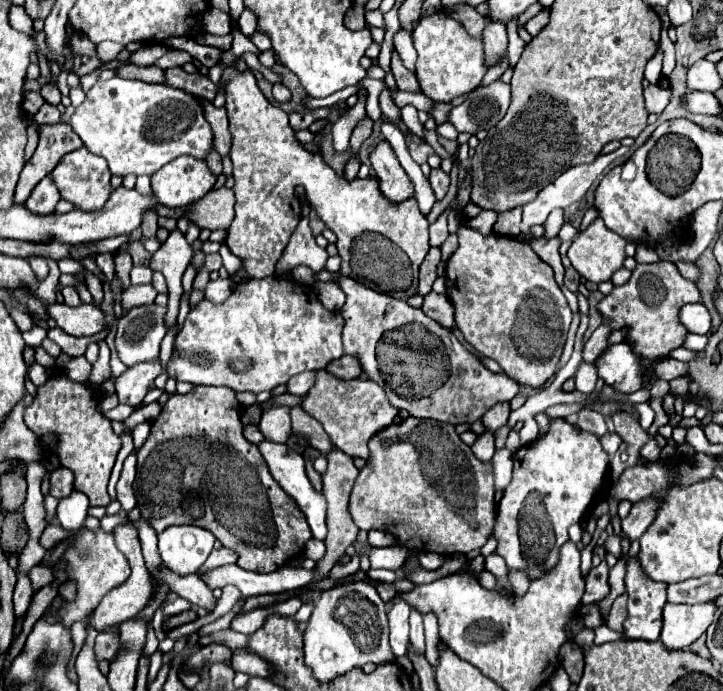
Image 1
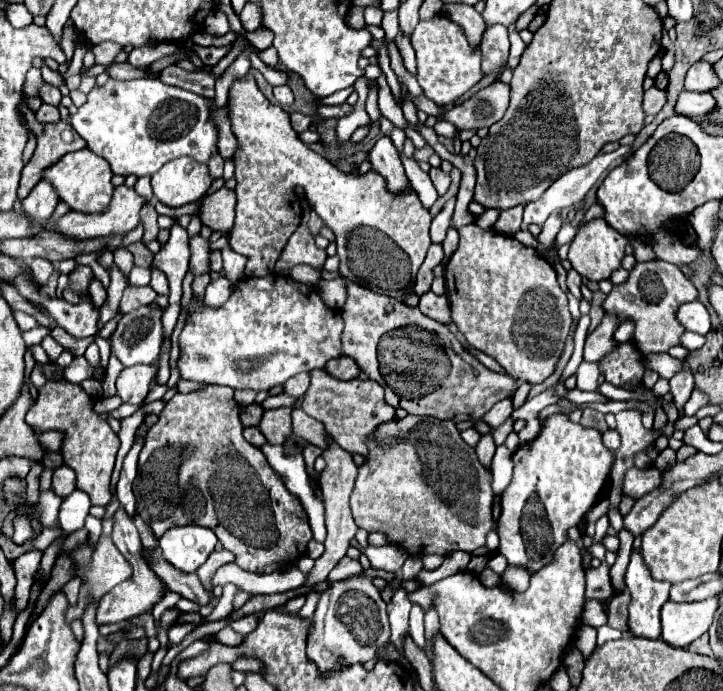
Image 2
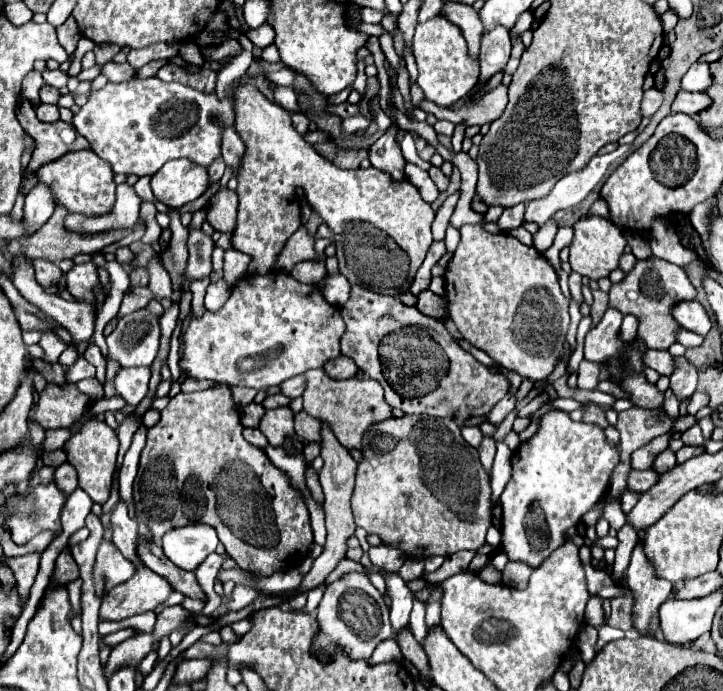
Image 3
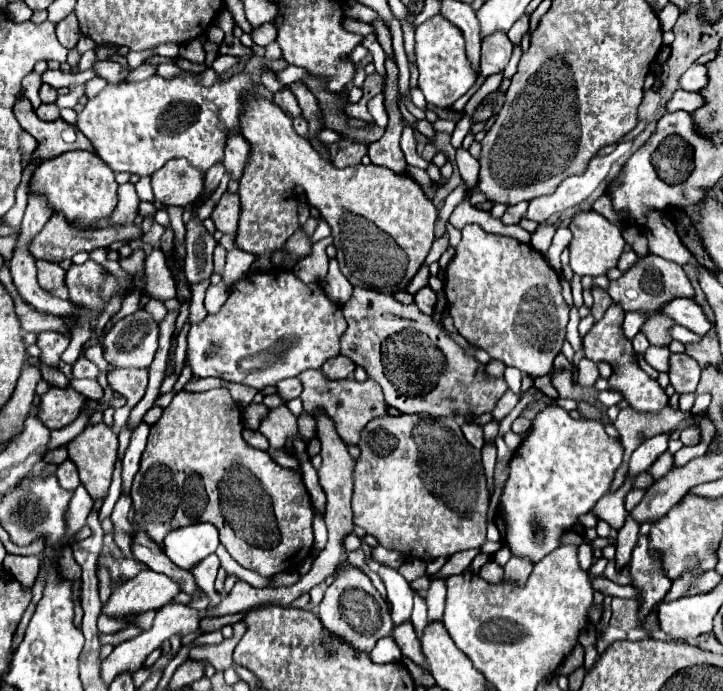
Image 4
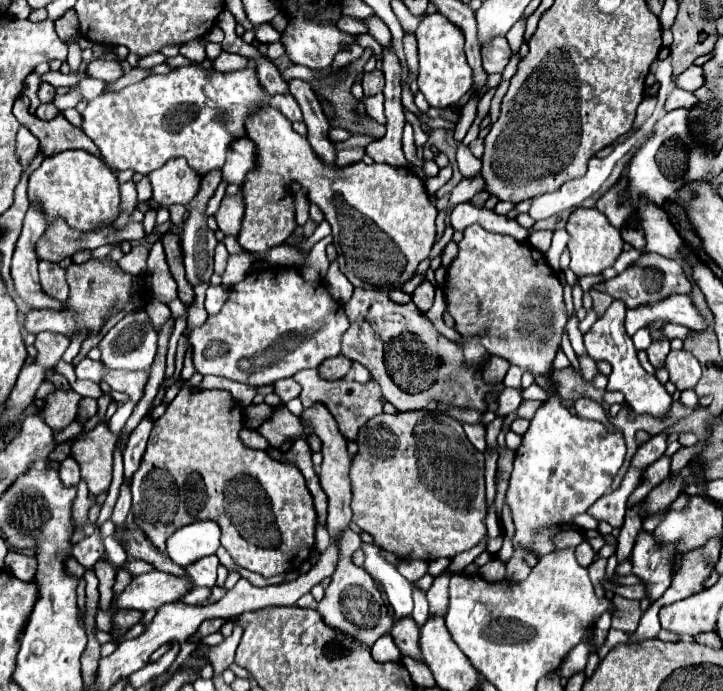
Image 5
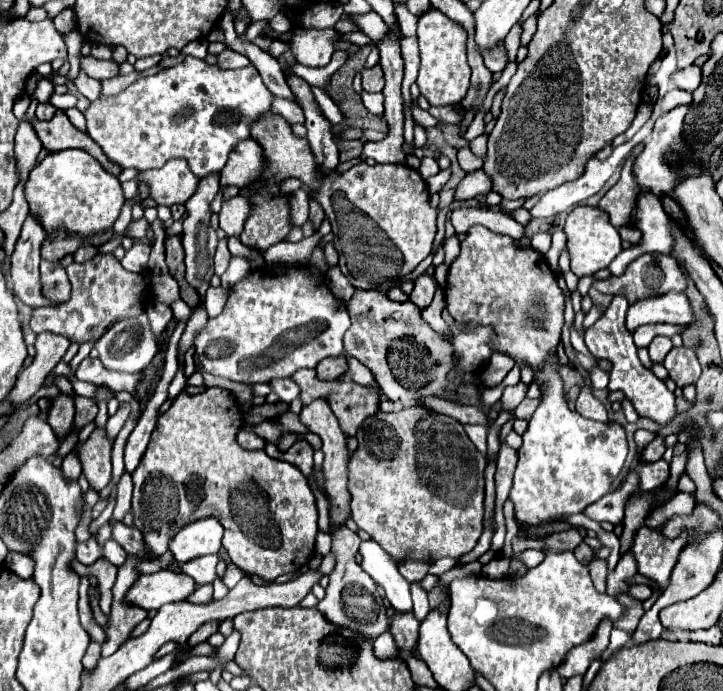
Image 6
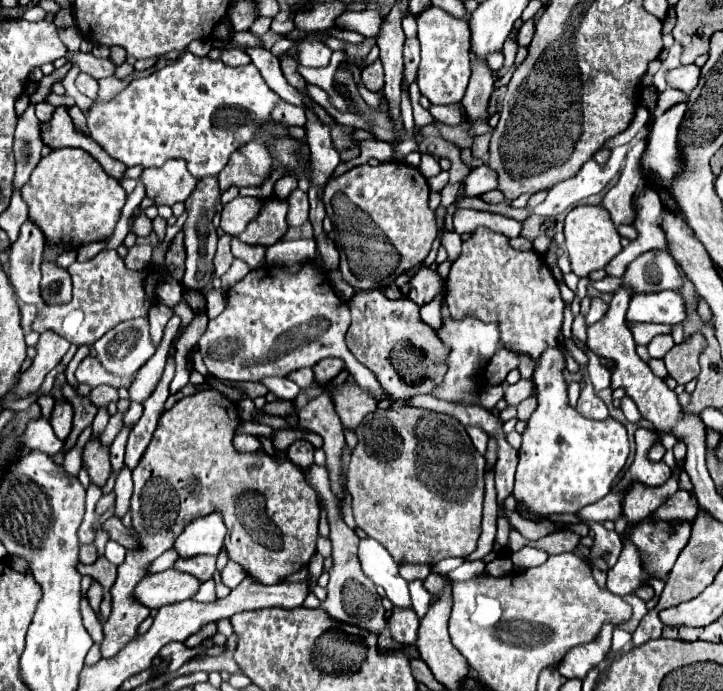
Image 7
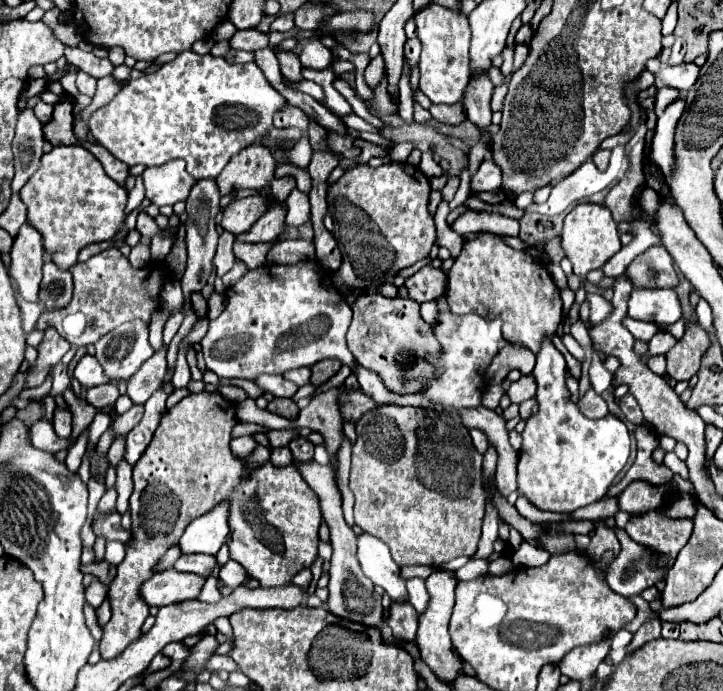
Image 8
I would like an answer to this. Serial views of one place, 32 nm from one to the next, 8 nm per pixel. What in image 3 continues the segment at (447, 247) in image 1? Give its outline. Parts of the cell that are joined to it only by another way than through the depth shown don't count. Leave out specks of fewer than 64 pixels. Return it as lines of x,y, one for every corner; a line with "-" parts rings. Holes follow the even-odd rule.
451,224
448,226
446,230
445,235
445,245
446,245
446,251
448,253
454,253
456,250
459,241
460,241
460,232
458,229
454,228

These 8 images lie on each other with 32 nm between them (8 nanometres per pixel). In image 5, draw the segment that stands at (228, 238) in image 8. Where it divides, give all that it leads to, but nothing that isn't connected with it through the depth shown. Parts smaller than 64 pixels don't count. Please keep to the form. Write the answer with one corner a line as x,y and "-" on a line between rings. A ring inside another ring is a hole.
220,242
220,244
216,246
214,257
213,257
215,273
219,275
223,274
227,265
228,257
229,257
229,253
228,250
226,250
226,246
224,246
222,242

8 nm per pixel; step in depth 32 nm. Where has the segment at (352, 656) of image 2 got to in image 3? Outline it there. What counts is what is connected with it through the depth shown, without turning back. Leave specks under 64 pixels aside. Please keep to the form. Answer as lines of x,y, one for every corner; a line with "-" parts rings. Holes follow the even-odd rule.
352,572
328,584
316,608
316,620
318,620
318,634
312,640
310,652
322,664
332,662
338,650
342,650
352,660
370,660
374,648
380,642
392,638
388,606
366,574

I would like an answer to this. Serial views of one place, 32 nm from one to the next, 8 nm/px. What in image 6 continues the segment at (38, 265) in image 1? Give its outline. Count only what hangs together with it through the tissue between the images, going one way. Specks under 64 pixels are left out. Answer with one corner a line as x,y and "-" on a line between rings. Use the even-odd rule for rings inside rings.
40,262
42,294
52,302
66,302
70,298
71,285
66,278
66,270
58,262

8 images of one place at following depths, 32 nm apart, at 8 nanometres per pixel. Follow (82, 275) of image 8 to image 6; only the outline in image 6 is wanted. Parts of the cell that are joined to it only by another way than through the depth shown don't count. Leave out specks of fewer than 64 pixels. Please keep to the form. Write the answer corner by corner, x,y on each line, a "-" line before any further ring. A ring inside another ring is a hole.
98,254
84,264
72,262
66,272
72,284
70,300
50,310
36,308
28,322
28,328
34,334
48,330
66,336
70,342
88,342
92,338
100,338
110,322
142,314
146,310
146,302
152,300
148,272
128,272
112,254

